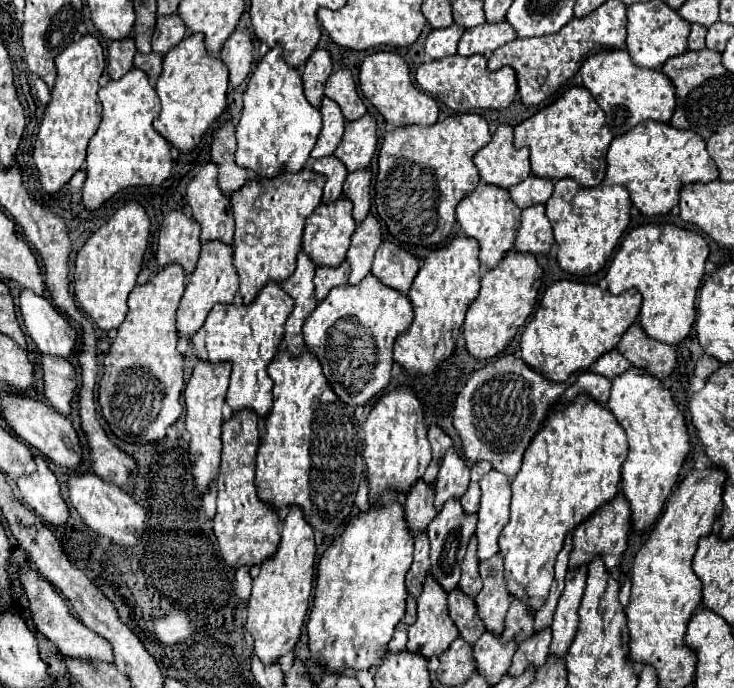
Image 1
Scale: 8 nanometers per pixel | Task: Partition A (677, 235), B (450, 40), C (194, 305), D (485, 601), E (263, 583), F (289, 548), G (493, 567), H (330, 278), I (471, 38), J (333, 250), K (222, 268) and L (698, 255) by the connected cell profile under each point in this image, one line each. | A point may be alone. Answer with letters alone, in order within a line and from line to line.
A L
B
C K
D G
E F
H
I
J

